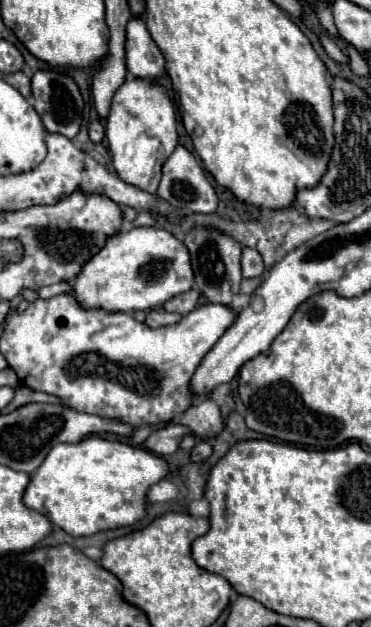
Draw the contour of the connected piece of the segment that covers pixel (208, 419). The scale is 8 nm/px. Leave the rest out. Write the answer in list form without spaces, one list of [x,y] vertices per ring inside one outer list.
[[[205,399],[205,401],[197,401],[195,405],[191,405],[183,417],[181,417],[181,425],[189,427],[199,439],[207,439],[207,437],[215,437],[221,433],[223,429],[223,417],[221,417],[221,409],[215,401]]]

